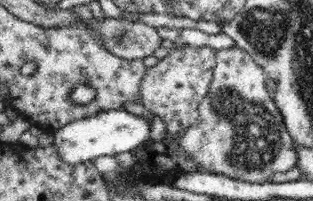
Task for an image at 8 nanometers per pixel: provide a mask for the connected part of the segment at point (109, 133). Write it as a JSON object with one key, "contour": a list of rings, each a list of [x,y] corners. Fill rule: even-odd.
{"contour":[[[111,110],[97,115],[79,119],[63,125],[53,131],[52,145],[57,148],[61,160],[69,166],[93,161],[103,155],[116,155],[131,152],[149,138],[149,124],[147,120],[127,113],[127,110]]]}

